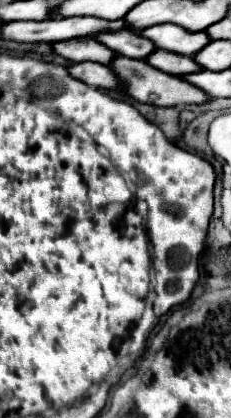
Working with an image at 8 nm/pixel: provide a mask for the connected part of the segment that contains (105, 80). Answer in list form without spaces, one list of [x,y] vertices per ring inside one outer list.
[[[73,63],[69,67],[69,73],[75,79],[85,81],[91,87],[97,89],[119,89],[119,77],[111,73],[111,67],[99,65],[99,63]]]

